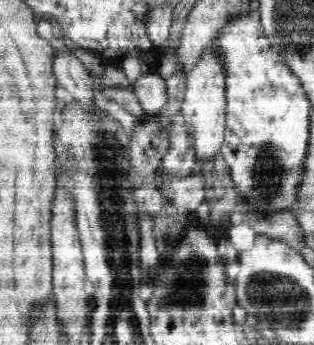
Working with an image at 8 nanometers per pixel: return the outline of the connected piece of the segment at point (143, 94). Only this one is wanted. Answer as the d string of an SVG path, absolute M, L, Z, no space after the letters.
M158 73L136 78L132 92L138 98L139 105L147 117L157 114L168 102L165 79Z

